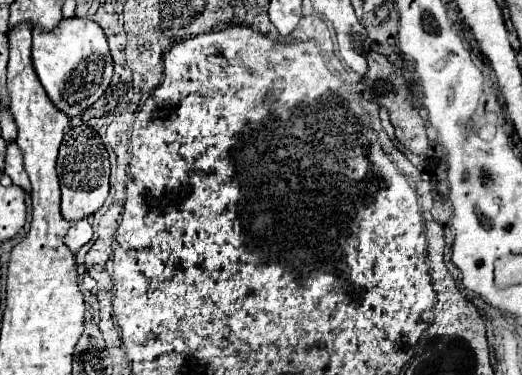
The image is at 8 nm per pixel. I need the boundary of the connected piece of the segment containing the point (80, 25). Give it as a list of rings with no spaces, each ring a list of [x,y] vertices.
[[[70,17],[62,19],[52,31],[32,29],[32,61],[48,97],[68,117],[88,109],[112,79],[112,55],[106,35],[102,27],[90,19]]]

